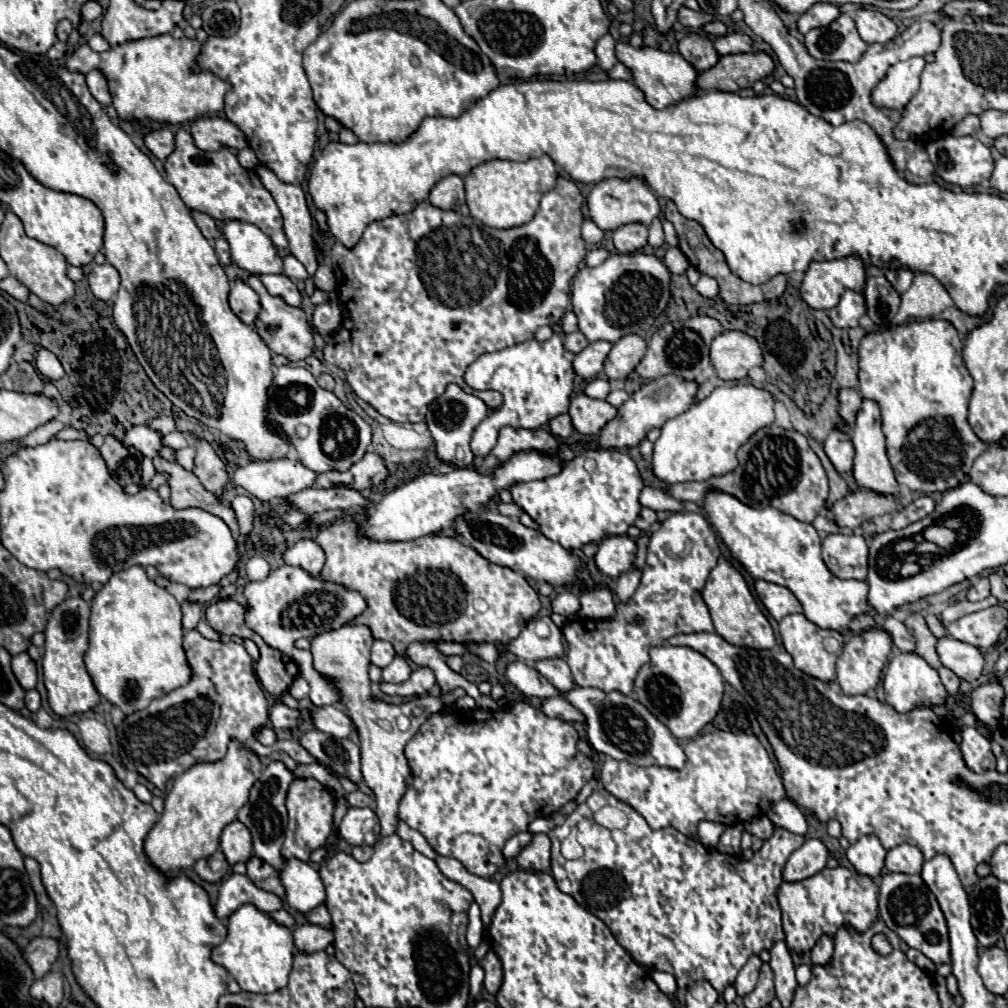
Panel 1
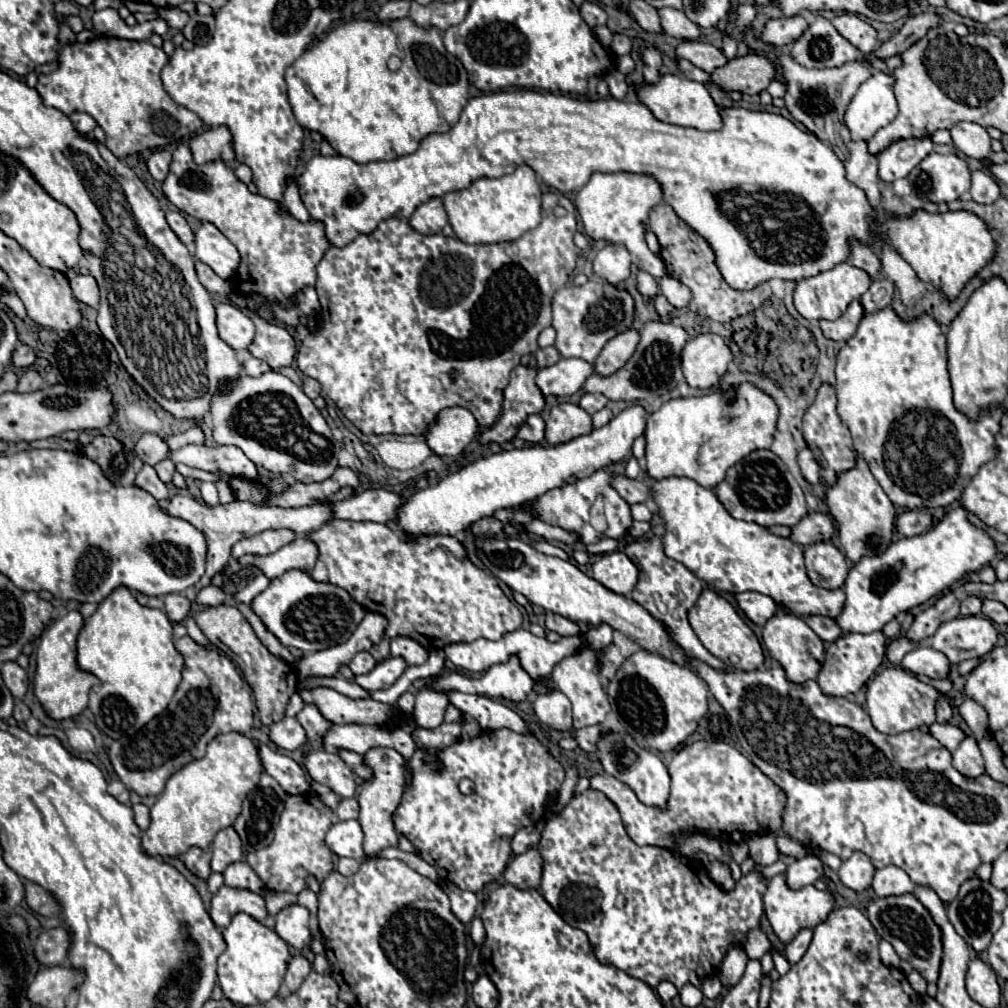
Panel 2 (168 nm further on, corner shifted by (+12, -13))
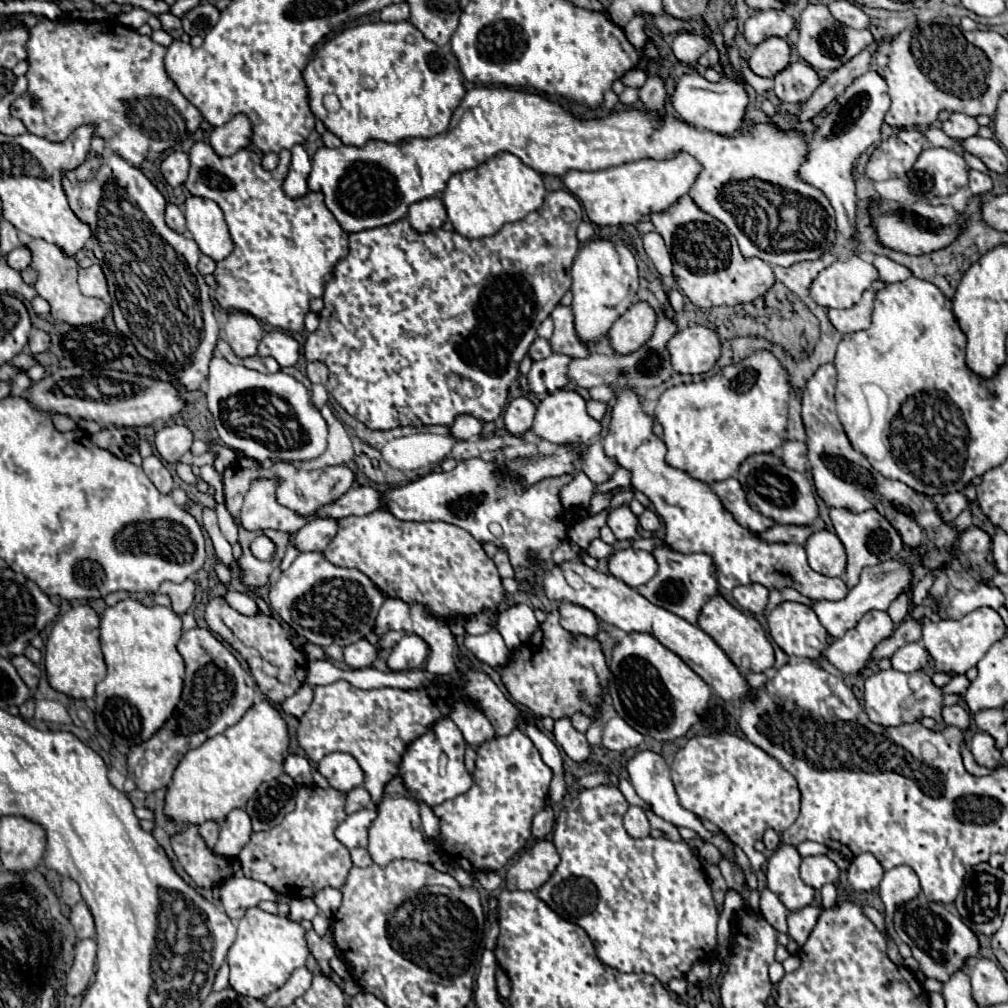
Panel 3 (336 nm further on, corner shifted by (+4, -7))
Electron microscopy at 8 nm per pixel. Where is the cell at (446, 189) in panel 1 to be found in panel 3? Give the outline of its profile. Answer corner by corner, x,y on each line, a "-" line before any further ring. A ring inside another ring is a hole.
429,197
409,207
407,219
415,231
427,233
443,227
443,223
447,221
447,211
439,197

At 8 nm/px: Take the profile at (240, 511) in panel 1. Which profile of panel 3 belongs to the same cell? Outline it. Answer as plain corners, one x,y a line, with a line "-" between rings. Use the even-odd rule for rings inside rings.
209,443
209,447
211,447
211,451
217,455
217,459
215,459
215,463
213,463
213,467
219,471
219,473
223,473
237,457
235,457
235,451
233,449
229,449
229,447
225,447
225,445
217,445
217,443

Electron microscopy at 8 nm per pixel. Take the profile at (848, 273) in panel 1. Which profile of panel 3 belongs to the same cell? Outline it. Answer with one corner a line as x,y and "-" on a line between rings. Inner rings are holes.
853,255
849,261
835,261
823,269
811,285
811,297
817,305
827,309
849,309
859,303
863,291
879,277
873,263

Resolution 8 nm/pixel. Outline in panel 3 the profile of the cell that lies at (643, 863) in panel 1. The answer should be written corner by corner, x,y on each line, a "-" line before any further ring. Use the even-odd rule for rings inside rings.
599,785
599,787
593,787
593,789
581,789
579,795
575,799
571,799
557,815
557,821
555,821
555,829
553,829
553,845
561,857
561,863
557,865
557,869
553,871
551,879
537,891
537,895
549,903
549,907
553,907
553,911
557,911
563,919
569,919
573,923
577,923
579,927
583,927
587,931
587,935
591,937
593,945
595,945
595,951
597,951
597,957
609,965
609,967
615,967
619,971
625,971
625,973
651,973
655,975
663,985
669,983
669,979
673,977
685,977
687,971
697,963
697,961
711,961
713,955
715,955
715,949
717,949
717,921
719,921
719,909
715,905
715,899
713,899
713,893
711,893
711,887
705,879
705,871
703,871
703,865
697,857
697,853
685,843
685,841
669,841
669,839
633,839
625,827
623,827
623,815
627,811
629,803
627,799
623,797
623,793
615,787
615,785

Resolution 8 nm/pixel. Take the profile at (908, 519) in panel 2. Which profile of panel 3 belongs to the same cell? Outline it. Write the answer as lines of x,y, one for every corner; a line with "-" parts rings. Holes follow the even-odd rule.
953,493
953,495
945,495
937,503
937,513
945,523
951,523
965,507
967,507
967,497
963,493

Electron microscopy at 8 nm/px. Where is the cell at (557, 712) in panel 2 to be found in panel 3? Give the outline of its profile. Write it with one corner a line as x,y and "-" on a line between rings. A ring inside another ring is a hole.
561,717
555,719
555,727
553,727
553,735
555,735
555,743
577,763
585,761
589,757
589,743
585,739
583,733
579,733
569,717

